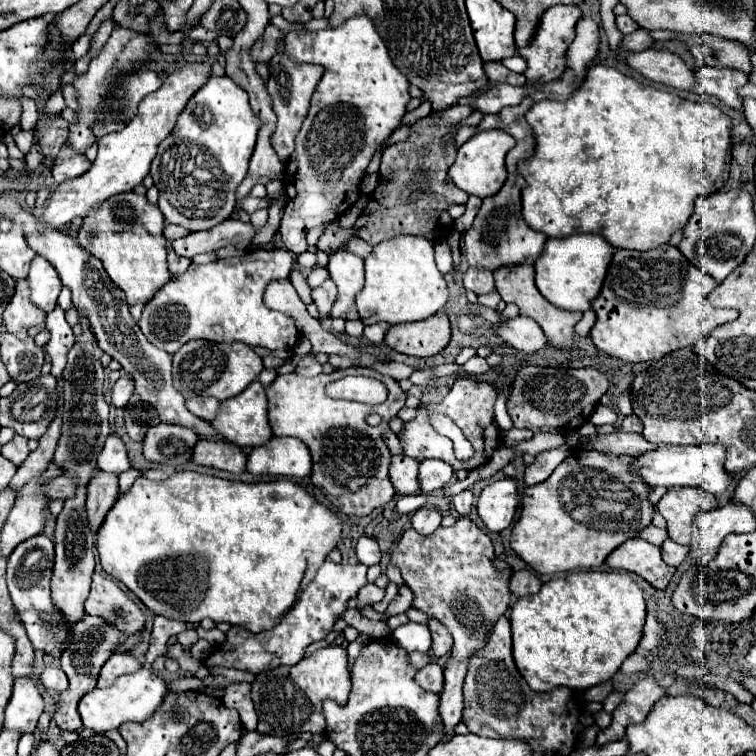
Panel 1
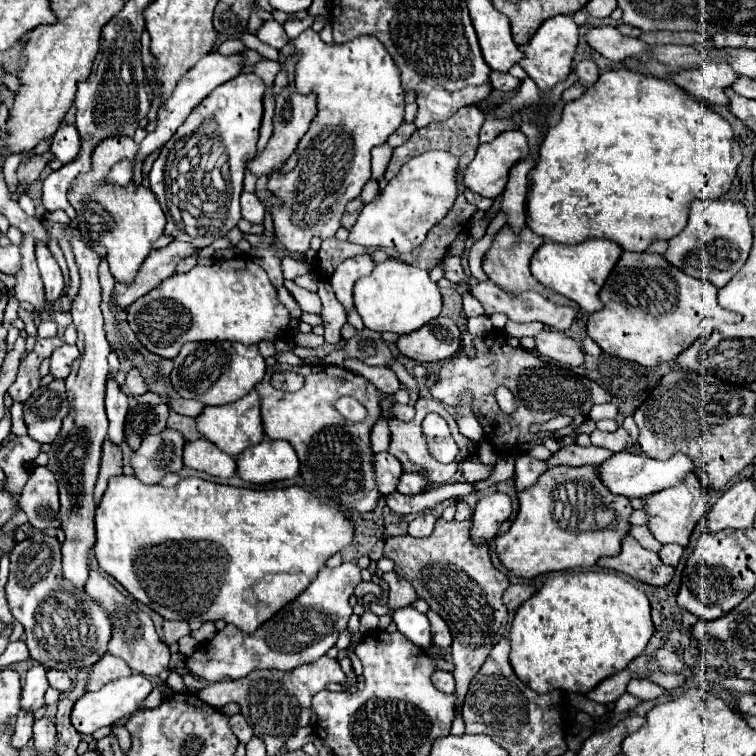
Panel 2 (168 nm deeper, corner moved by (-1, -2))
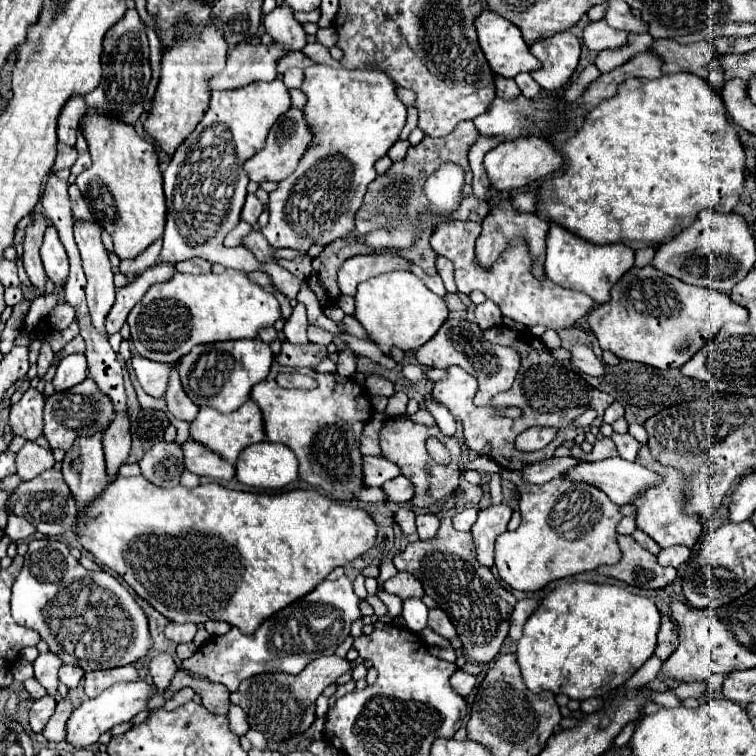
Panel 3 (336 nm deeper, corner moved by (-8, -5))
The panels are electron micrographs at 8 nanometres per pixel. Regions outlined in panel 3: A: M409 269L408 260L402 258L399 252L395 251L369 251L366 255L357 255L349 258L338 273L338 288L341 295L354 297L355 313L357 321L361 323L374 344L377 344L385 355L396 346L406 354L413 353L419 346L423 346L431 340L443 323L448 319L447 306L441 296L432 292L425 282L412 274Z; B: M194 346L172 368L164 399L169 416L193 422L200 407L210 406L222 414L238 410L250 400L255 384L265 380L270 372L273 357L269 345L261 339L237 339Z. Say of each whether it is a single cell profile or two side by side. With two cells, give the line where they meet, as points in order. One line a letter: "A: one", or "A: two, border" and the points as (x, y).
A: two, border (407, 270), (395, 269), (384, 271), (361, 281), (356, 286), (354, 297)
B: two, border (175, 365), (180, 383), (186, 395), (200, 406)

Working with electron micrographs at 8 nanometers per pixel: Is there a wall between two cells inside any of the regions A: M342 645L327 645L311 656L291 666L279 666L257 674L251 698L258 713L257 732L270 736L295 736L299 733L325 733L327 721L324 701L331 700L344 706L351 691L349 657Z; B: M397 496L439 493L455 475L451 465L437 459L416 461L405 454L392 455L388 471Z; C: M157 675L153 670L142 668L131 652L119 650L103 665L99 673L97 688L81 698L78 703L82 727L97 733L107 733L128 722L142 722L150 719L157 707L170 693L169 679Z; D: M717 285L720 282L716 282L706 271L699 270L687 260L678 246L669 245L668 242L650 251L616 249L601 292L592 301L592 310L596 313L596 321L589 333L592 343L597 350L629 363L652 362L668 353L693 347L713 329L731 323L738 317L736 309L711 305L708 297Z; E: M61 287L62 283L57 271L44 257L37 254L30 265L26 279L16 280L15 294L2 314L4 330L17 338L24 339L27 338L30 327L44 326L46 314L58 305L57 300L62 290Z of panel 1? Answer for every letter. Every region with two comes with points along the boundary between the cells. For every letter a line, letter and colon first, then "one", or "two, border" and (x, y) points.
A: one
B: two, border (420, 462), (417, 474), (420, 491)
C: two, border (142, 668), (119, 676), (109, 686), (97, 688)
D: one
E: two, border (26, 277), (29, 287), (29, 299), (45, 314)

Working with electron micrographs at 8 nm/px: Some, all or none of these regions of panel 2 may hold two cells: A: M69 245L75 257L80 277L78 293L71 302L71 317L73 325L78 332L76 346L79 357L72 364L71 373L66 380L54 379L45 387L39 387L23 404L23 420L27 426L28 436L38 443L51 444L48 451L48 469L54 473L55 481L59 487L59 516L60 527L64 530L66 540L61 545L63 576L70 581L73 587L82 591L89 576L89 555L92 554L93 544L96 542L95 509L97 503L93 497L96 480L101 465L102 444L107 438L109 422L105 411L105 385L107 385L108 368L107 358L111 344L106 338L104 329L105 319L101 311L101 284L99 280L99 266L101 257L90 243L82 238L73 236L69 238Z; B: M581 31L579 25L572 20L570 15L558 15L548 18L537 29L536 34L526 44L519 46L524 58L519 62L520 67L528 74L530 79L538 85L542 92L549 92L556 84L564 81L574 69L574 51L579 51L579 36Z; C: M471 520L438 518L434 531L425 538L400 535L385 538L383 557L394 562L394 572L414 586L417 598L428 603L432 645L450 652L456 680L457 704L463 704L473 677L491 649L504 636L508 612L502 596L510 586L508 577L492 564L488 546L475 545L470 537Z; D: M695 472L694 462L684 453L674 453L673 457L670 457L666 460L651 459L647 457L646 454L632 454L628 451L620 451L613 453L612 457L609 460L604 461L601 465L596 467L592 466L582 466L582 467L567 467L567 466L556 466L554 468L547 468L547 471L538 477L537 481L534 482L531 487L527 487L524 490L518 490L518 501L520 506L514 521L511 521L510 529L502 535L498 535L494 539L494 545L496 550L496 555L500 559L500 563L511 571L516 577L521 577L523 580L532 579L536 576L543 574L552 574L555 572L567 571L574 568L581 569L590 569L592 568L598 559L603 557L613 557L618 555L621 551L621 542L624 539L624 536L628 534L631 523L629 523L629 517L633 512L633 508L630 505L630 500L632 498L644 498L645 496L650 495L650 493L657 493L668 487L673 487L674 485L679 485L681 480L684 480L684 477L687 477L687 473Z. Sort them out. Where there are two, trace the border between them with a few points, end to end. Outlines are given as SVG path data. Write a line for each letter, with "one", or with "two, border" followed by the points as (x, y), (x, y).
A: two, border (65, 380), (68, 411), (51, 443)
B: one
C: two, border (429, 610), (433, 610), (443, 620), (449, 630), (451, 639), (449, 651)
D: two, border (595, 467), (597, 477), (610, 491), (618, 495), (627, 496), (630, 499)

